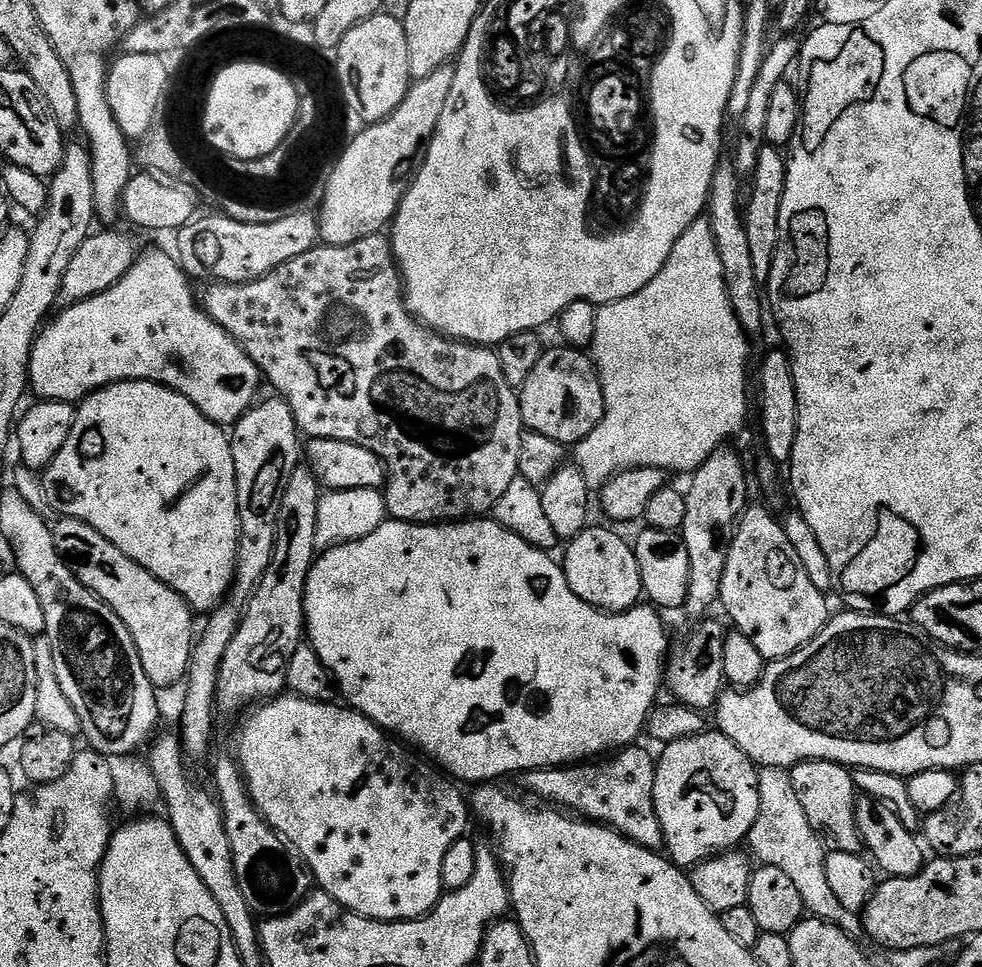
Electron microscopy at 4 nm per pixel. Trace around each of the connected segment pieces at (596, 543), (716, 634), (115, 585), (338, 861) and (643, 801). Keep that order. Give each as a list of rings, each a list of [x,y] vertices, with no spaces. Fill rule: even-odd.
[[[589,526],[582,534],[567,541],[562,559],[566,582],[582,602],[609,614],[628,612],[641,603],[644,587],[642,574],[638,570],[635,547],[628,544],[616,532],[608,528]]]
[[[705,618],[695,625],[696,629],[688,636],[688,641],[681,648],[673,647],[666,660],[666,688],[673,692],[675,699],[688,708],[707,713],[715,709],[716,701],[720,699],[720,693],[725,691],[726,681],[724,678],[725,659],[723,658],[724,638],[726,628],[723,628],[713,618]]]
[[[67,518],[57,521],[51,525],[52,537],[64,565],[76,575],[82,586],[86,586],[86,590],[93,592],[103,604],[114,610],[114,614],[118,614],[118,618],[122,618],[126,630],[130,630],[130,638],[134,638],[142,670],[146,670],[146,678],[150,678],[152,687],[163,690],[174,687],[179,680],[181,683],[188,675],[194,647],[194,613],[188,603],[170,590],[170,586],[158,582],[154,574],[138,566],[138,562],[126,558],[118,546],[106,542],[94,526]]]
[[[281,694],[275,700],[259,705],[248,718],[240,732],[240,756],[238,752],[238,763],[240,771],[244,773],[244,783],[247,784],[254,806],[260,811],[264,821],[300,853],[300,857],[308,865],[308,871],[312,873],[315,883],[322,891],[334,897],[349,912],[365,916],[367,920],[418,920],[432,911],[444,892],[442,858],[446,858],[446,850],[450,850],[450,846],[454,846],[454,842],[461,840],[467,833],[464,831],[468,828],[468,820],[470,821],[470,804],[465,793],[463,796],[451,779],[443,775],[436,776],[437,769],[431,763],[413,754],[403,743],[386,734],[383,728],[373,724],[361,712],[347,706],[339,708],[336,702],[302,700],[299,696]]]
[[[640,747],[622,748],[595,762],[563,768],[538,768],[523,777],[524,784],[549,805],[559,806],[585,820],[606,824],[644,848],[660,850],[664,848],[664,835],[654,810],[656,760]]]

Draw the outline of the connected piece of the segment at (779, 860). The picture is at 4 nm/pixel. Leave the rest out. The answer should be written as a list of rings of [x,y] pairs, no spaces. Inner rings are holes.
[[[760,768],[758,778],[758,818],[754,822],[752,832],[746,841],[752,847],[751,855],[761,865],[778,866],[782,874],[787,874],[790,882],[801,895],[805,909],[815,919],[825,920],[838,926],[848,936],[859,937],[862,932],[862,920],[857,913],[846,910],[838,898],[830,891],[826,879],[826,849],[818,838],[814,826],[806,818],[806,810],[802,810],[802,802],[798,802],[798,794],[794,790],[792,774],[786,768]]]

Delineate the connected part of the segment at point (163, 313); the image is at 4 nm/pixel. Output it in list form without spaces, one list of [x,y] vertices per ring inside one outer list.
[[[141,251],[128,273],[113,288],[89,300],[67,305],[64,313],[36,337],[28,363],[31,395],[40,400],[79,402],[108,384],[149,380],[180,392],[216,424],[235,425],[257,403],[256,391],[262,385],[260,370],[240,343],[204,313],[191,286],[188,273],[180,267],[175,255]]]

